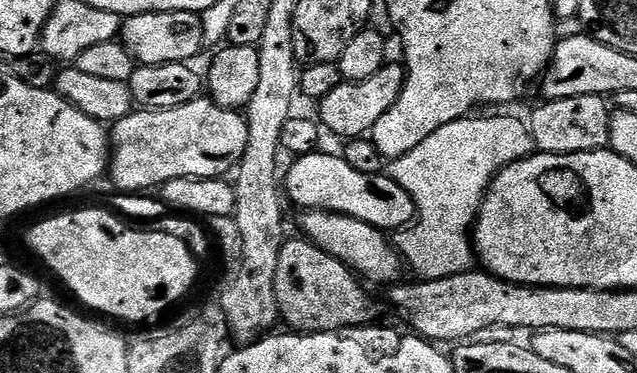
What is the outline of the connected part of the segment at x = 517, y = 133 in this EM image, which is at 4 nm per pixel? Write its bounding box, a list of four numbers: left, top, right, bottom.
[387,116,534,280]

